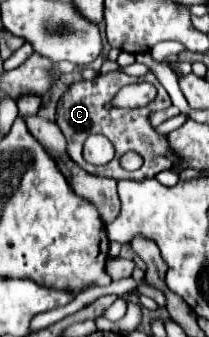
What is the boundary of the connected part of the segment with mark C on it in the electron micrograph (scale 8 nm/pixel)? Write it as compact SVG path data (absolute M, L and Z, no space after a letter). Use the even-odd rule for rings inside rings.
M110 72L110 74L100 74L94 80L80 80L68 86L68 90L60 96L58 106L56 106L56 124L60 126L62 134L68 140L68 156L86 172L94 174L94 176L104 176L104 178L114 178L114 180L122 180L122 178L130 178L130 180L146 180L146 178L154 178L160 170L174 170L176 164L176 156L170 152L168 148L168 140L166 136L158 136L156 130L150 126L148 122L148 114L154 110L166 110L171 106L172 102L168 92L164 90L164 86L156 80L156 76L150 72L144 78L134 78L128 76L124 72ZM134 82L150 82L158 88L158 96L146 106L146 108L136 108L136 110L128 110L128 108L112 108L110 100L114 98L114 94L124 86L124 84L134 84ZM90 134L102 134L108 140L112 140L114 148L116 148L116 156L112 162L104 164L104 166L94 166L88 164L82 158L82 144ZM128 150L138 152L144 158L144 164L140 170L128 172L120 166L120 158L122 154L126 154Z

